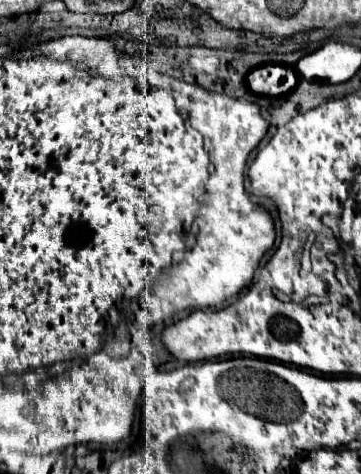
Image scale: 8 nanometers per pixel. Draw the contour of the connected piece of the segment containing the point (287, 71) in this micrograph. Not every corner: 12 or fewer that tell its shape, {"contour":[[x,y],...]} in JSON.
{"contour":[[262,65],[248,73],[254,95],[280,97],[298,83],[294,67]]}

